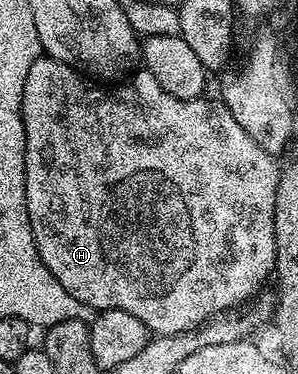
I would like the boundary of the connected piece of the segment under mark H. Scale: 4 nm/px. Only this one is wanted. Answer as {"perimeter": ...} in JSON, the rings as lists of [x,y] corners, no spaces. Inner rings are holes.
{"perimeter":[[[40,57],[37,61],[33,61],[33,66],[29,69],[29,77],[25,77],[25,89],[21,97],[21,113],[25,129],[25,201],[29,213],[29,225],[33,229],[33,237],[37,245],[37,253],[40,261],[49,269],[49,273],[53,273],[53,277],[57,277],[57,281],[61,281],[61,289],[65,289],[73,297],[77,297],[77,301],[85,301],[85,305],[94,307],[96,312],[121,309],[125,313],[133,313],[133,317],[137,317],[137,321],[141,321],[147,326],[148,332],[154,333],[156,336],[177,335],[191,331],[223,312],[244,306],[260,290],[258,287],[266,279],[268,282],[272,278],[275,270],[275,202],[277,201],[277,185],[281,167],[280,164],[275,164],[278,162],[272,155],[265,153],[265,149],[261,149],[261,145],[257,145],[257,141],[253,141],[253,137],[249,137],[249,133],[245,133],[245,129],[241,129],[241,125],[237,125],[233,113],[229,113],[229,109],[222,101],[210,103],[207,97],[197,99],[173,97],[173,93],[165,93],[165,89],[161,89],[161,85],[157,85],[157,77],[153,77],[153,73],[149,73],[146,69],[136,70],[126,81],[119,81],[114,85],[100,85],[61,61]]]}

